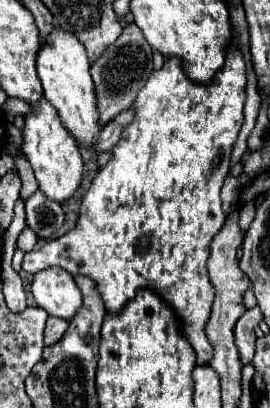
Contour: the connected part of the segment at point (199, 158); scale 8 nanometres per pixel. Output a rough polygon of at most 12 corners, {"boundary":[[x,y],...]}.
{"boundary":[[236,47],[210,85],[178,59],[74,229],[26,253],[90,277],[106,313],[138,289],[174,311],[198,365],[206,259],[244,121]]}

